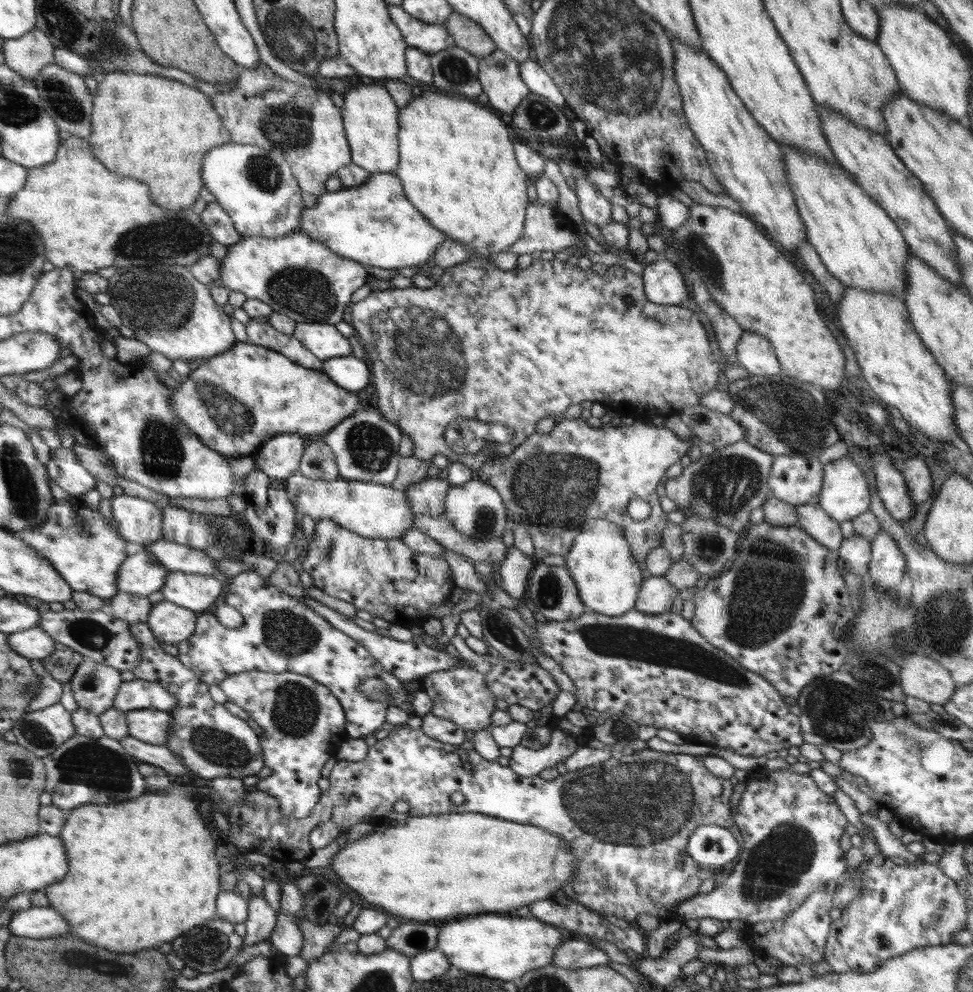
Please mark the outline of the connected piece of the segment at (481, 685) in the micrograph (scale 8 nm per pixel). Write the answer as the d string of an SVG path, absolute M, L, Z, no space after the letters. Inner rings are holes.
M456 665L450 670L436 671L417 678L420 690L432 701L430 713L434 716L455 722L464 730L474 732L491 727L492 713L497 709L495 694L487 687L485 676L472 667Z

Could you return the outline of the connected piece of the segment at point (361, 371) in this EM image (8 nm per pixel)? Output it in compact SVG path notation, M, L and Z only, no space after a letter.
M353 355L324 360L321 371L352 394L358 395L370 383L368 362Z

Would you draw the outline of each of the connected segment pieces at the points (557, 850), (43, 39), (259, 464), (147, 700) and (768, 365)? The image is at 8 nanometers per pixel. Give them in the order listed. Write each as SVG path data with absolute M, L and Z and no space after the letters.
M476 812L400 818L393 828L384 832L374 831L344 845L327 866L338 882L356 892L364 906L376 906L406 920L424 918L420 922L462 914L502 912L530 905L537 900L551 898L550 894L578 874L577 858L570 853L570 845L556 832Z
M40 30L27 32L15 39L5 39L3 55L5 64L30 79L45 66L53 63L55 46Z
M284 433L267 440L260 450L251 455L257 471L272 479L288 479L299 471L308 438Z
M134 679L122 681L114 697L113 707L124 713L143 708L169 712L175 704L176 698L166 692L161 684Z
M749 331L742 332L736 345L736 360L750 375L774 377L782 374L774 348L764 336Z

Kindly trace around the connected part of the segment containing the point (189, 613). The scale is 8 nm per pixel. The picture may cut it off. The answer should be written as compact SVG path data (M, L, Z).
M166 600L152 605L145 623L152 634L157 636L156 640L177 645L194 634L198 618L199 612Z

